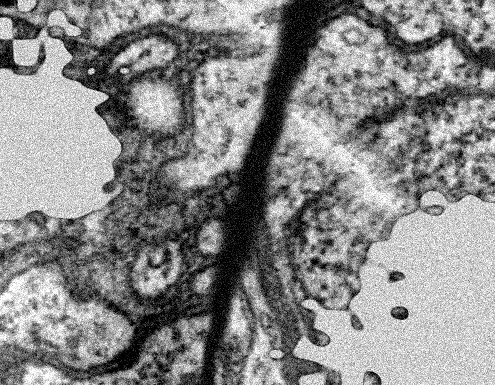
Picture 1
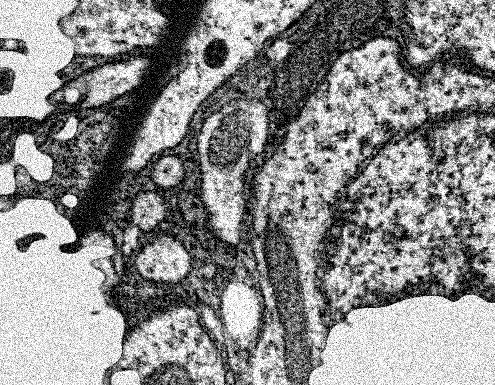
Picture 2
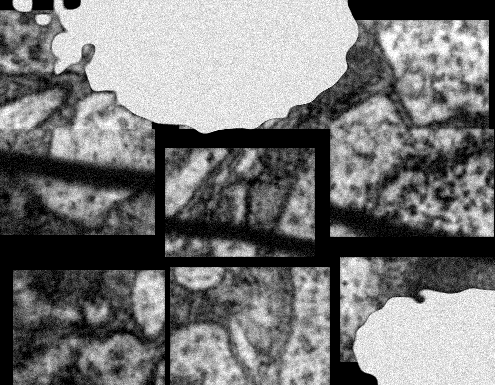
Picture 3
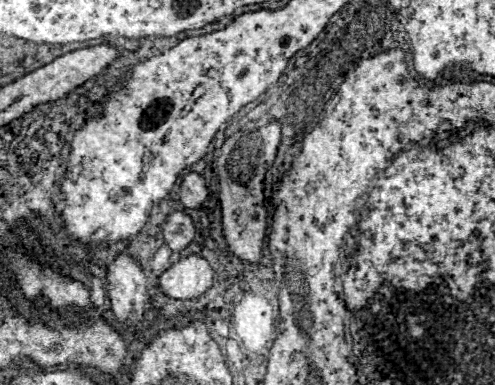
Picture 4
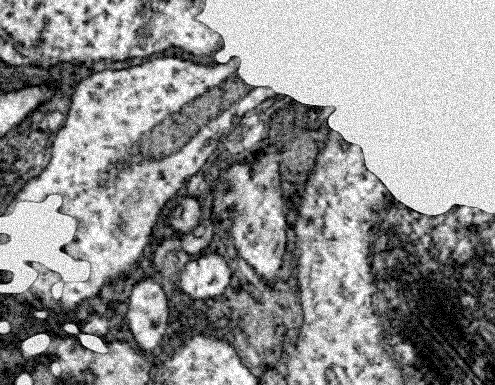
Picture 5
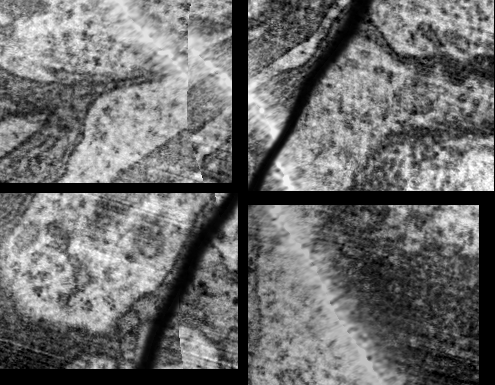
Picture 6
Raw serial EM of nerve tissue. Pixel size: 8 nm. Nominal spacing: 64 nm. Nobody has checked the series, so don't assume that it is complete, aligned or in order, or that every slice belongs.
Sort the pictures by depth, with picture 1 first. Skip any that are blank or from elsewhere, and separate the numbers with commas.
1, 2, 4, 3, 5, 6

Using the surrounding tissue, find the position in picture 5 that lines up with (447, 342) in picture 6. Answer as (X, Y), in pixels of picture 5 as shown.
(493, 352)

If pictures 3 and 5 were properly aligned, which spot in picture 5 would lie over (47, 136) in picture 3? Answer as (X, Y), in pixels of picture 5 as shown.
(50, 144)

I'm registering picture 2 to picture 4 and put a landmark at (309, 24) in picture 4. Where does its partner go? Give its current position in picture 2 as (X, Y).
(287, 11)

